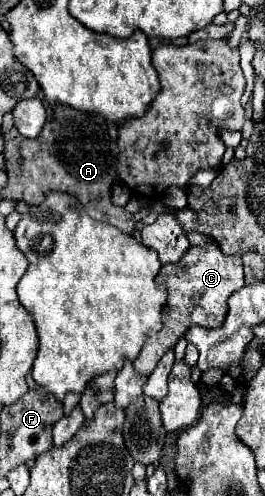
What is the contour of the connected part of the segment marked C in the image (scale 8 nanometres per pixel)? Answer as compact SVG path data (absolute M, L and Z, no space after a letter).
M206 243L198 247L190 247L178 263L162 265L160 275L168 289L168 303L162 309L162 329L158 333L150 333L138 359L134 361L134 369L138 375L150 375L162 355L168 349L174 349L178 339L192 327L200 325L206 329L220 327L224 323L228 311L228 297L244 287L242 259L240 255L224 255L218 243Z

